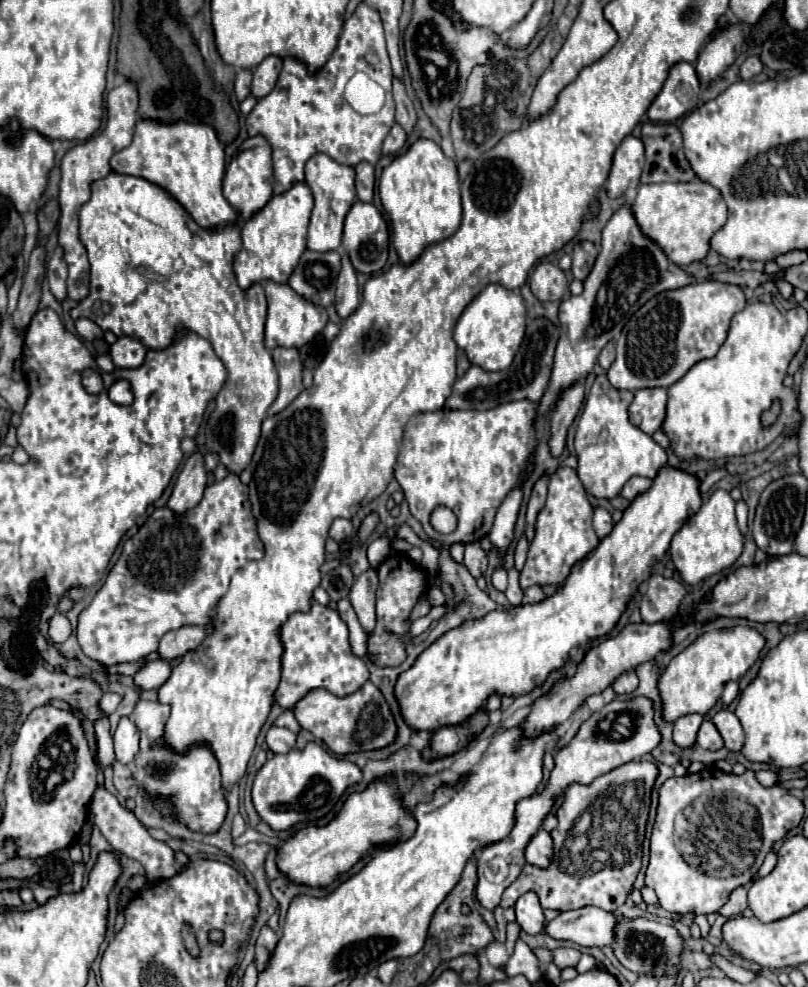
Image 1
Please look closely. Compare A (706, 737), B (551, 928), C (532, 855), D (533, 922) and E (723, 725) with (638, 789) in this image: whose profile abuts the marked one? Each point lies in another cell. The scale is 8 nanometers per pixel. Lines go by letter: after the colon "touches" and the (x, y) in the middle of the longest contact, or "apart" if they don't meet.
A: apart
B: touches (587, 905)
C: touches (551, 855)
D: touches (535, 894)
E: apart

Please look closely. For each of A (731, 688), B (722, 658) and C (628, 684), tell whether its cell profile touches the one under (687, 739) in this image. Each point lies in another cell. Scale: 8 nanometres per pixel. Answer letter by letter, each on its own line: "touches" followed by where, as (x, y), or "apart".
A: apart
B: touches (688, 714)
C: apart

